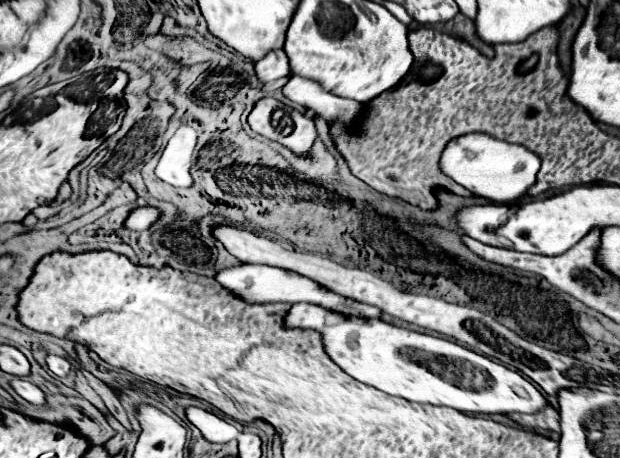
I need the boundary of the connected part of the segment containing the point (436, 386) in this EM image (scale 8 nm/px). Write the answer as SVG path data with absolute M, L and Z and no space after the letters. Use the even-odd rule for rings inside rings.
M292 305L286 315L290 329L316 329L322 333L326 353L348 375L388 395L416 403L444 405L462 413L538 413L548 399L516 371L494 363L454 341L408 331L382 319L344 317L320 305Z

